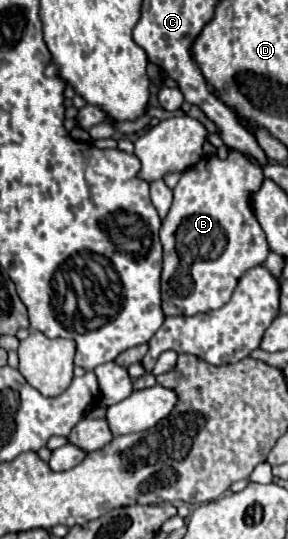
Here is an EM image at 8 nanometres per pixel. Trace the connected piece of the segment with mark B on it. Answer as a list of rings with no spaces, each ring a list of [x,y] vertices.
[[[230,149],[228,151],[228,157],[226,159],[220,159],[218,155],[210,155],[210,157],[202,157],[194,167],[186,169],[178,181],[178,185],[174,187],[174,203],[172,203],[172,209],[168,213],[168,217],[162,221],[162,229],[160,229],[160,239],[162,239],[162,247],[164,247],[164,267],[162,267],[162,309],[164,309],[164,315],[196,315],[196,313],[204,313],[204,311],[212,311],[212,309],[220,309],[222,305],[228,303],[228,299],[232,297],[240,277],[256,267],[256,265],[262,265],[270,253],[268,249],[268,243],[266,243],[266,235],[254,215],[254,209],[252,209],[252,195],[260,191],[262,187],[262,181],[264,181],[264,173],[260,169],[260,165],[254,165],[248,157],[244,157],[242,153]]]

